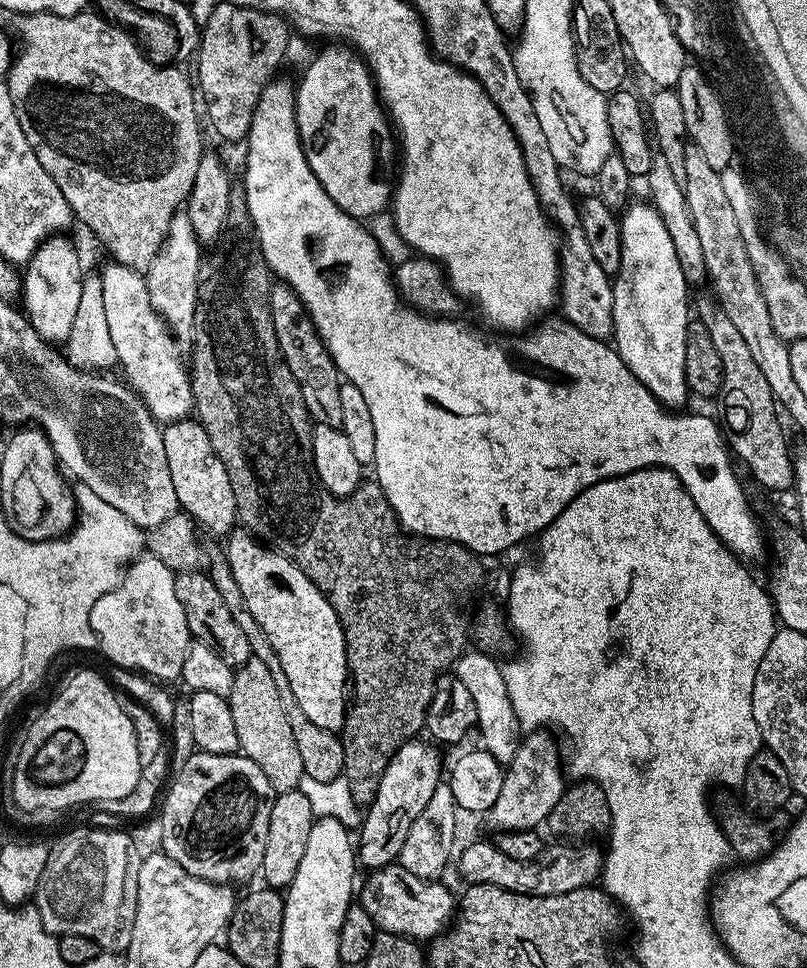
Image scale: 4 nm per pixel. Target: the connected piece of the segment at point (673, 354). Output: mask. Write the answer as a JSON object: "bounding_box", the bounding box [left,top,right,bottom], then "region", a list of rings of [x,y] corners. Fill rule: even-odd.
{"bounding_box":[612,203,690,410],"region":[[[629,203],[619,219],[622,230],[622,266],[612,286],[616,319],[614,347],[624,365],[634,374],[634,378],[638,378],[638,382],[642,382],[642,386],[646,386],[646,390],[650,390],[650,394],[654,394],[660,404],[669,410],[680,410],[687,405],[684,403],[690,400],[686,382],[686,330],[690,323],[690,285],[678,264],[673,239],[670,238],[658,210],[651,203]]]}

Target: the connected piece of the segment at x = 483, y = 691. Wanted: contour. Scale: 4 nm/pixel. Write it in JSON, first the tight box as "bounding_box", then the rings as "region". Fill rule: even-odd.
{"bounding_box":[454,650,522,766],"region":[[[484,650],[465,651],[464,655],[456,661],[454,674],[470,690],[470,698],[474,698],[474,710],[476,711],[476,722],[478,733],[484,739],[483,751],[496,759],[497,765],[506,766],[514,758],[516,747],[522,739],[520,723],[516,721],[514,706],[510,706],[510,694],[506,694],[506,678],[504,669],[498,663],[496,665],[495,655]]]}

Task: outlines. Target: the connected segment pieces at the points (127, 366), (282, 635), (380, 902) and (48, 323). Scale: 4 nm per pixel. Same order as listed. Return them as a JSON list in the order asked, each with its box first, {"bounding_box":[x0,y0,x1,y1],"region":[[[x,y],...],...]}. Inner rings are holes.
[{"bounding_box":[98,262,194,422],"region":[[[108,262],[104,269],[99,269],[98,275],[102,282],[102,304],[106,306],[106,326],[110,326],[110,339],[114,344],[119,367],[124,367],[123,379],[152,411],[152,416],[157,422],[185,419],[194,408],[190,374],[185,361],[184,364],[180,361],[180,352],[176,349],[178,341],[163,318],[155,312],[154,306],[150,304],[145,277],[132,268],[115,262]]]},{"bounding_box":[226,526,349,733],"region":[[[243,526],[233,528],[226,537],[226,551],[234,582],[238,582],[238,590],[242,590],[242,598],[250,614],[254,614],[254,622],[262,626],[262,634],[266,634],[270,646],[274,646],[274,654],[278,654],[278,662],[282,662],[282,670],[286,673],[286,682],[290,682],[290,690],[294,690],[294,698],[298,706],[302,706],[302,714],[306,714],[314,726],[339,733],[344,726],[349,679],[344,631],[338,614],[334,614],[334,606],[330,606],[322,590],[310,582],[293,560],[287,560],[281,552],[261,542],[249,529]]]},{"bounding_box":[358,862,458,942],"region":[[[399,862],[388,864],[367,873],[364,889],[359,889],[358,903],[370,914],[381,932],[408,936],[417,942],[431,942],[451,925],[458,900],[439,879],[423,880],[418,874],[410,874]]]},{"bounding_box":[22,234,85,346],"region":[[[60,234],[49,236],[22,272],[23,311],[38,335],[53,346],[63,345],[67,341],[70,326],[74,326],[74,314],[78,311],[84,285],[82,277],[85,272],[80,265],[80,256],[75,246],[64,238]]]}]

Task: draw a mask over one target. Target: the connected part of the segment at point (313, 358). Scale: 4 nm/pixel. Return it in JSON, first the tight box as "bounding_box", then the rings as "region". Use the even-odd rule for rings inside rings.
{"bounding_box":[268,282,342,426],"region":[[[283,282],[275,283],[268,293],[271,302],[271,316],[274,322],[275,337],[286,366],[290,366],[290,374],[294,374],[294,382],[298,382],[298,390],[302,390],[302,402],[306,402],[308,415],[317,424],[342,426],[342,394],[340,386],[342,377],[336,363],[330,358],[322,338],[317,334],[313,320],[304,303],[291,287]]]}

